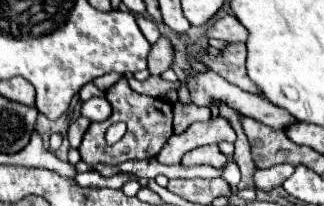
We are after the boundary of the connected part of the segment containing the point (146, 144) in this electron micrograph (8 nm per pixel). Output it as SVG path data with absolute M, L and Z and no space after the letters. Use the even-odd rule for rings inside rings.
M124 76L106 92L106 100L110 100L110 104L112 104L112 116L104 122L92 122L92 126L88 128L88 132L84 134L84 140L80 144L82 160L88 166L96 166L96 164L122 164L128 160L156 158L160 148L172 136L172 104L162 98L152 98L152 96L134 92L128 86L128 80ZM116 122L124 122L128 126L128 130L120 142L116 142L114 146L108 146L104 142L104 134Z

